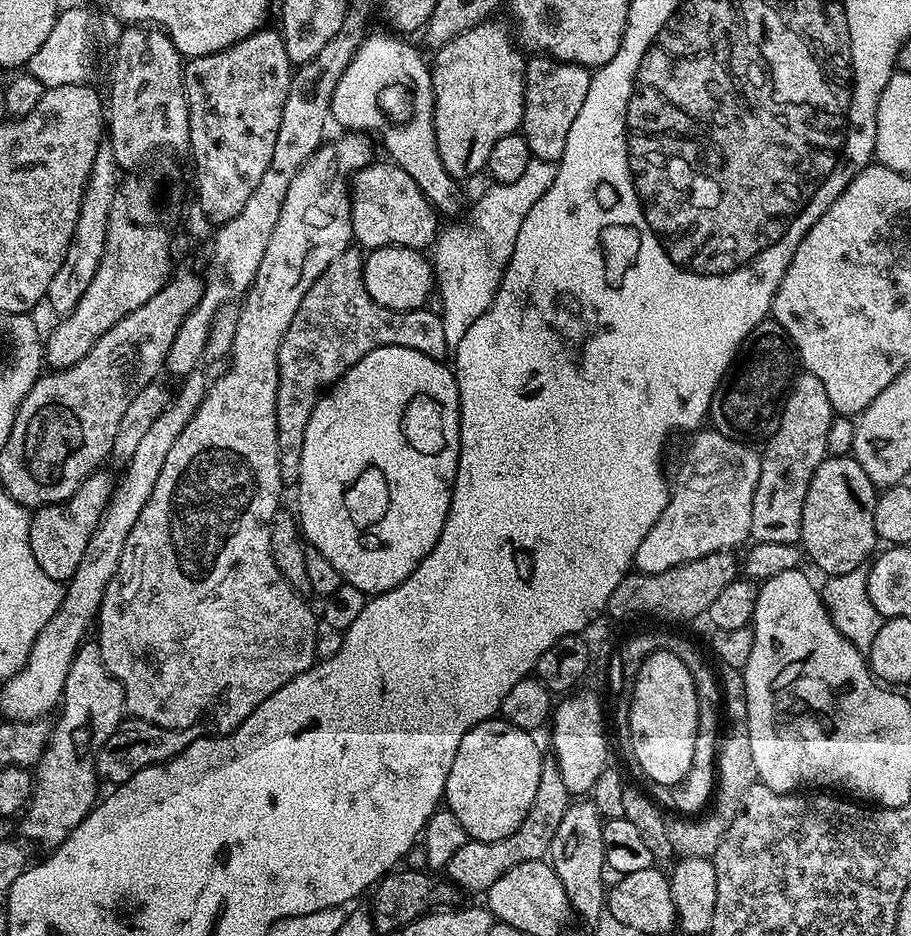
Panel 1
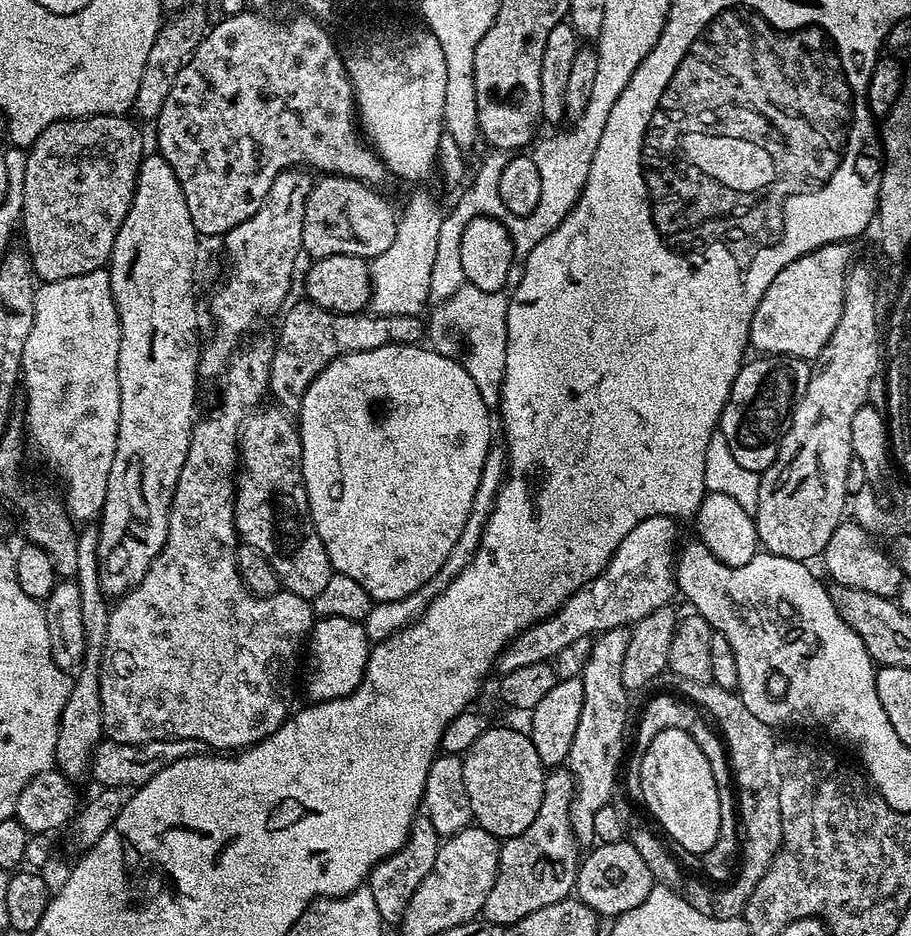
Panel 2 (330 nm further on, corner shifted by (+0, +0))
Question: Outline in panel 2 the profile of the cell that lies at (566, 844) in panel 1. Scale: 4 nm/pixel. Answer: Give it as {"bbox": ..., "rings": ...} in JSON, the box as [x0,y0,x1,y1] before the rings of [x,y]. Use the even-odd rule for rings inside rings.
{"bbox":[566,627,631,845],"rings":[[[631,627],[599,633],[593,639],[590,658],[580,676],[584,687],[582,718],[578,718],[578,730],[574,730],[574,742],[566,764],[576,778],[576,793],[570,806],[570,826],[581,845],[591,845],[596,840],[594,814],[610,803],[612,793],[618,788],[616,775],[620,772],[620,759],[624,756],[624,733],[628,728],[626,716],[630,705],[630,690],[622,678],[622,662],[626,662],[631,637]]]}

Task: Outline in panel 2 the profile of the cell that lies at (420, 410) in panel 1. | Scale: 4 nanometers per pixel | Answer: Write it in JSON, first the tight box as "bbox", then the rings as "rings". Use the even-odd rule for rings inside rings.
{"bbox":[298,344,494,602],"rings":[[[387,344],[378,346],[378,350],[351,352],[330,362],[330,366],[317,374],[300,403],[298,427],[302,442],[302,474],[308,495],[308,509],[318,530],[318,538],[322,538],[322,546],[326,546],[333,572],[341,572],[346,574],[346,578],[354,578],[354,582],[358,582],[358,586],[362,586],[374,602],[406,598],[439,574],[470,518],[484,463],[488,451],[494,446],[492,420],[488,416],[491,416],[490,410],[486,402],[482,402],[482,394],[478,386],[474,386],[474,378],[470,378],[463,363],[428,346]],[[379,404],[380,413],[376,413],[372,408]]]}

